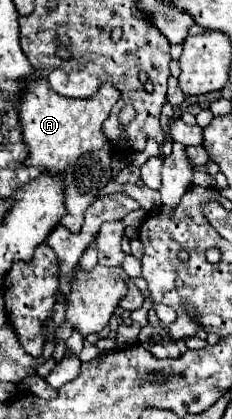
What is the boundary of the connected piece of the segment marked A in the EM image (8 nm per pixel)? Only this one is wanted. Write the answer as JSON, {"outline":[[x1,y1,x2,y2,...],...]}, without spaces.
{"outline":[[43,78,31,80,25,86,25,96,19,104,23,140,29,148,29,158,25,164,41,166,49,174,65,172,69,176,69,198,65,202,67,214,61,220,61,226,65,226,69,232,81,230,85,210,111,180,113,148,103,134,103,122,117,100,117,88,111,84,101,84,97,96,89,98,59,96]]}

